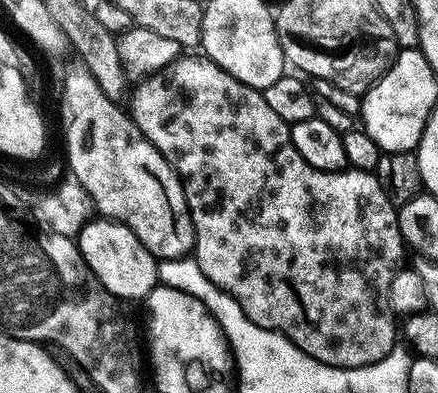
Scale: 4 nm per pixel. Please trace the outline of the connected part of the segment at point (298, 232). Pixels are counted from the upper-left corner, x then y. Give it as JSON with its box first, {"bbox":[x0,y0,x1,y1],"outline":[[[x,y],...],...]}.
{"bbox":[129,55,405,369],"outline":[[[180,55],[171,65],[150,77],[142,78],[136,84],[139,86],[136,89],[134,86],[130,94],[129,115],[135,126],[151,140],[157,151],[161,151],[161,155],[179,176],[195,232],[193,256],[205,279],[237,299],[237,303],[241,303],[241,311],[245,311],[247,318],[257,323],[257,327],[285,335],[298,349],[305,351],[305,355],[313,355],[313,359],[321,363],[329,363],[342,369],[356,369],[385,359],[385,355],[389,355],[389,351],[397,345],[397,321],[392,314],[391,305],[387,302],[387,296],[393,283],[393,275],[401,268],[399,260],[403,257],[403,249],[405,250],[395,202],[389,199],[389,195],[385,195],[374,172],[348,167],[340,173],[330,173],[317,171],[317,167],[309,167],[309,163],[301,159],[301,151],[293,147],[291,126],[285,119],[281,119],[281,115],[276,115],[269,108],[269,103],[265,103],[260,90],[241,83],[241,79],[233,79],[229,71],[217,67],[217,63],[213,63],[205,55],[191,56],[195,55]]]}

